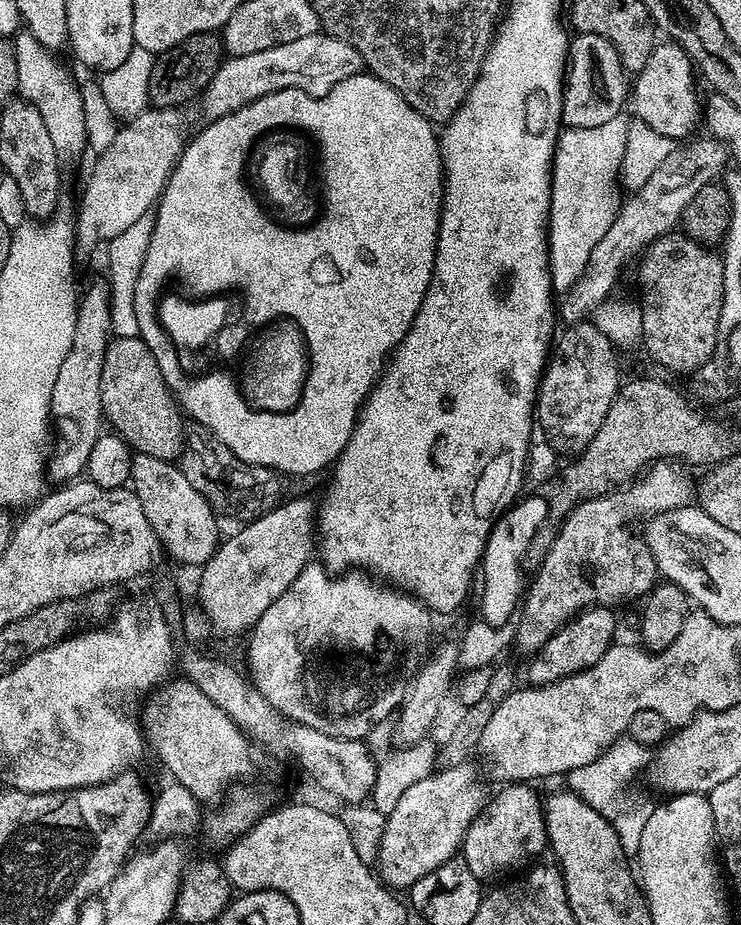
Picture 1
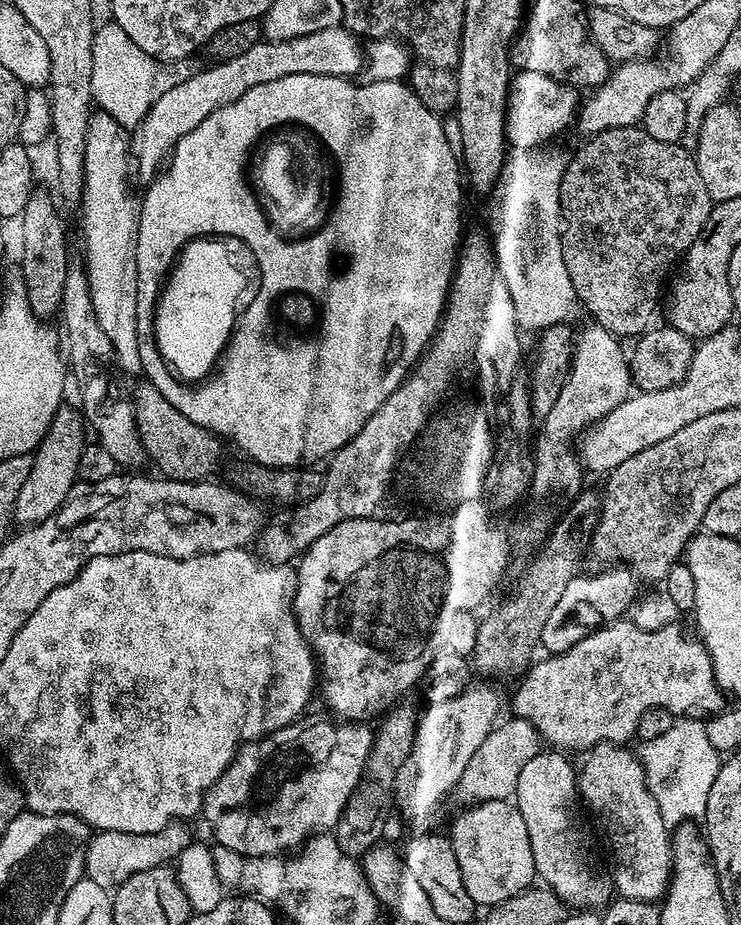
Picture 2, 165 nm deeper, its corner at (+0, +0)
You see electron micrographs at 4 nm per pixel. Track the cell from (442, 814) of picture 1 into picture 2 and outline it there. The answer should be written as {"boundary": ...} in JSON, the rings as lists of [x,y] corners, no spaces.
{"boundary":[[[519,718],[511,719],[497,723],[486,738],[486,742],[482,742],[482,746],[478,746],[474,758],[470,758],[470,766],[466,766],[462,778],[456,783],[454,796],[465,800],[468,803],[465,805],[475,805],[472,804],[475,800],[504,802],[515,797],[518,774],[521,772],[522,766],[526,766],[526,762],[530,758],[534,758],[534,754],[542,751],[542,741],[538,730],[534,726],[530,726],[530,722]]]}

